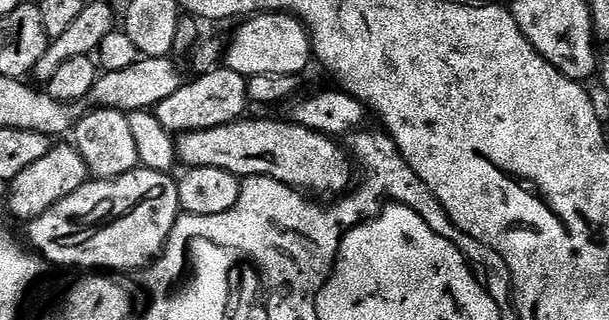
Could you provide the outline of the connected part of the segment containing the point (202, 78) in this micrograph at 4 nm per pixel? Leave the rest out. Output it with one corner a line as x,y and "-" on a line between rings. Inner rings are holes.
220,65
213,71
204,71
194,76
196,79
184,82
182,87
173,93
173,97
165,97
153,108
157,121
170,133
185,131
200,131
213,129
221,125
237,123
244,118
246,107
249,107
247,96
248,76
233,73
225,65

